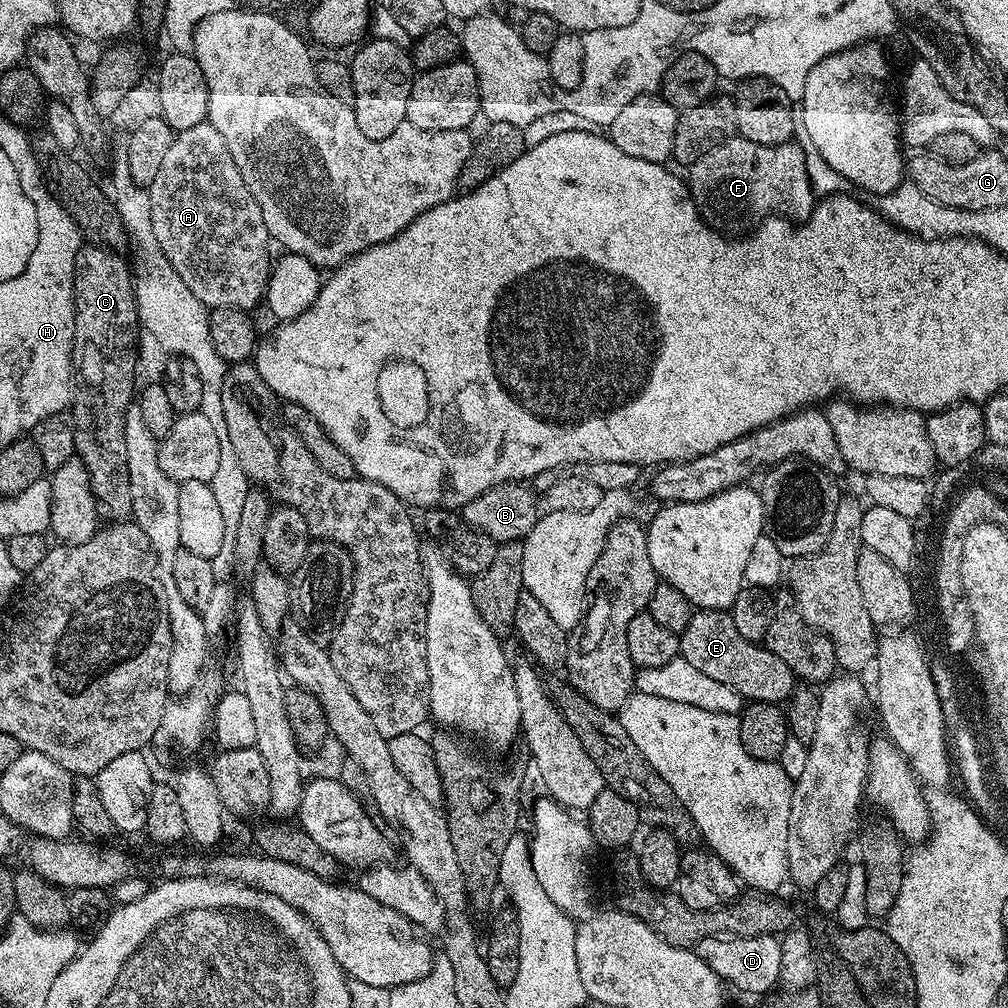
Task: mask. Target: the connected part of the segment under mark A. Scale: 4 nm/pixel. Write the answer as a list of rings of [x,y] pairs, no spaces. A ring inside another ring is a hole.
[[[208,121],[177,133],[157,177],[148,189],[154,238],[194,298],[198,298],[209,309],[228,307],[253,311],[252,308],[263,301],[268,288],[272,239],[263,221],[261,207],[250,193],[222,134]]]

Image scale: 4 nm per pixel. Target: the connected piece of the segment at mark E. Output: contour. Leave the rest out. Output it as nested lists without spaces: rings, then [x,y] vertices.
[[[714,608],[693,611],[690,624],[684,632],[679,633],[679,637],[680,655],[690,662],[690,666],[702,670],[702,674],[714,678],[714,682],[730,686],[730,690],[734,690],[745,701],[780,704],[788,700],[798,684],[790,666],[786,666],[778,654],[770,654],[763,643],[755,644],[738,634],[731,611]]]

